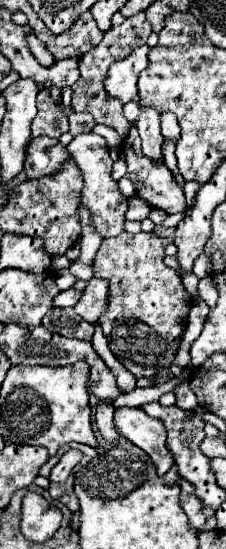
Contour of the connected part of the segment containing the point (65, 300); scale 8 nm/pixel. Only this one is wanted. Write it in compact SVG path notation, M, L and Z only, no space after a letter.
M67 289L67 291L61 291L59 297L55 297L55 307L73 307L79 299L81 299L83 291L77 291L77 289Z

